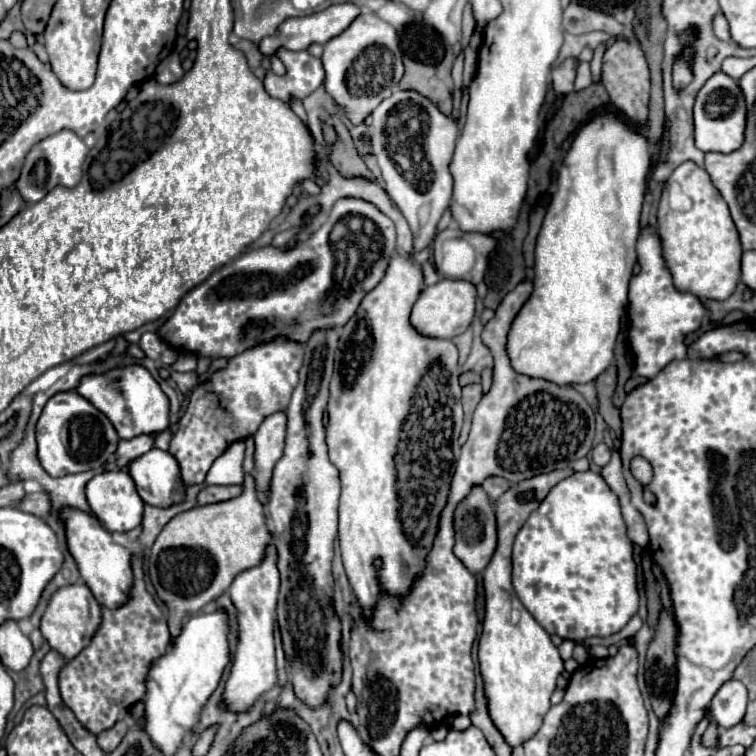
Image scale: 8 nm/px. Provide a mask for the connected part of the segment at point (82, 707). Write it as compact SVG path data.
M134 557L132 565L134 585L130 599L114 611L102 609L102 625L90 645L60 671L60 693L66 697L66 705L74 711L78 721L96 735L110 729L118 719L124 719L130 713L132 703L144 697L150 663L160 659L170 643L166 615L162 609L158 611L158 605L146 591L142 559Z

